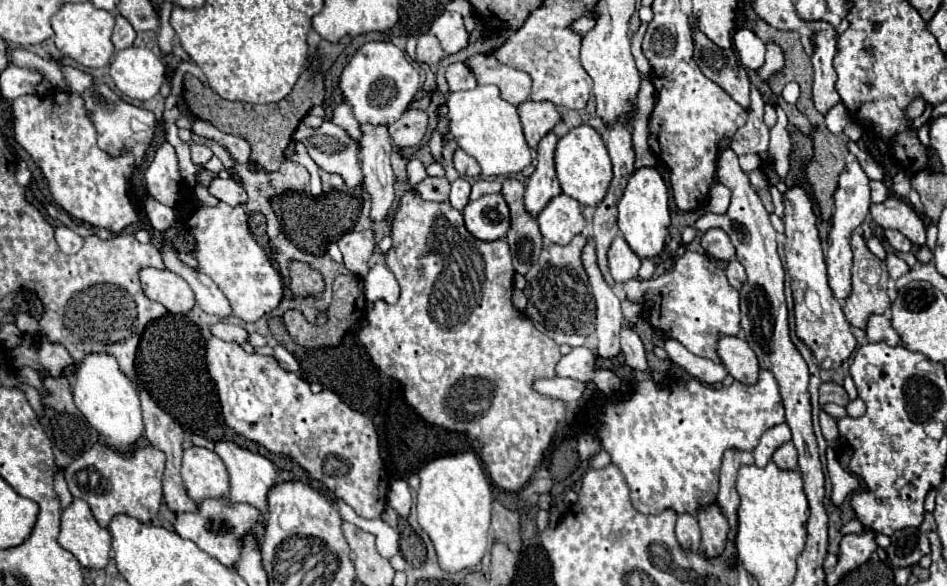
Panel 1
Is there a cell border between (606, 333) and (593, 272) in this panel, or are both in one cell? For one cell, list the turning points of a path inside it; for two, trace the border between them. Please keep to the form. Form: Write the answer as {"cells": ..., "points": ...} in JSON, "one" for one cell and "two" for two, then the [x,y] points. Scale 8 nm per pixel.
{"cells":"one","points":[[601,311]]}

